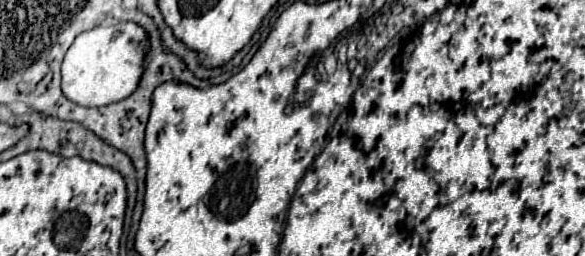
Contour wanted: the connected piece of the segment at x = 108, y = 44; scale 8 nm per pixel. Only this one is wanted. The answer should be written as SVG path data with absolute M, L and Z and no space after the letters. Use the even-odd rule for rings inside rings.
M136 23L100 25L76 37L62 63L62 93L84 107L102 107L132 95L140 83L146 33Z

